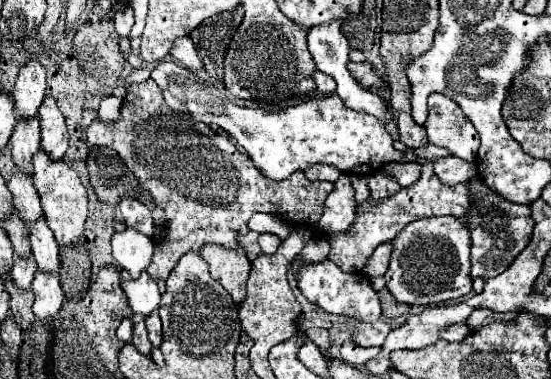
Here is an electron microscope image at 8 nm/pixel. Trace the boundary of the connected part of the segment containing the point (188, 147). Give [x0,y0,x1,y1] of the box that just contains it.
[86,79,332,293]

